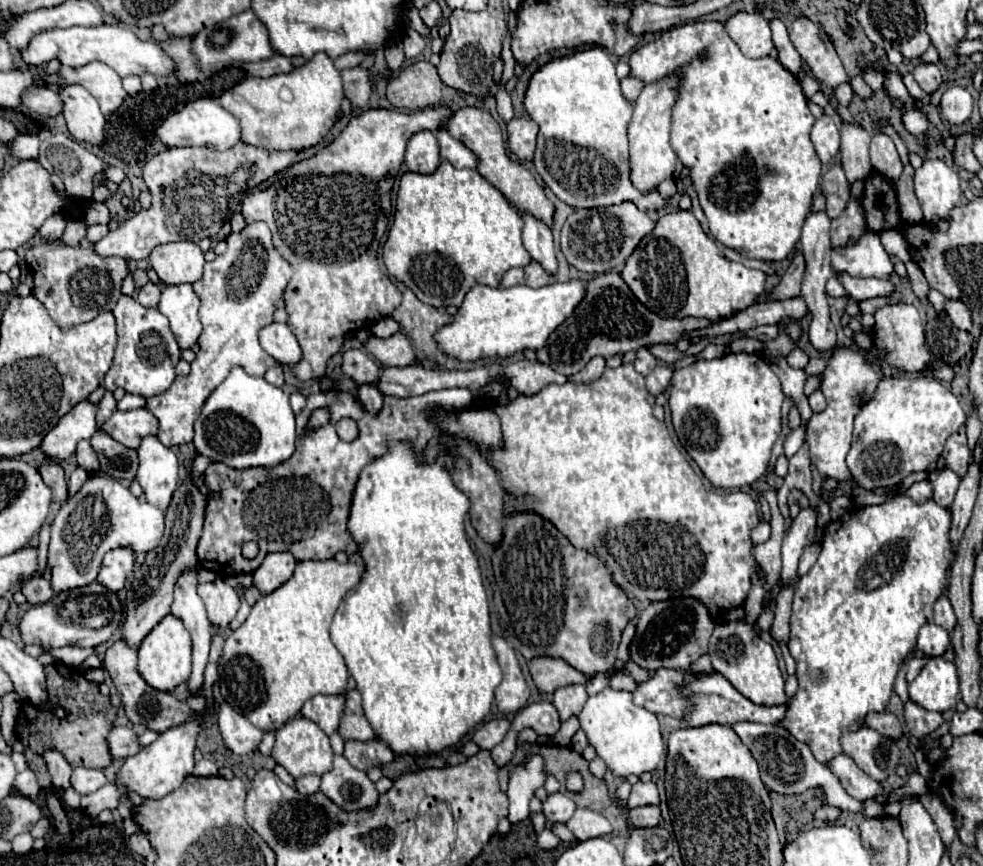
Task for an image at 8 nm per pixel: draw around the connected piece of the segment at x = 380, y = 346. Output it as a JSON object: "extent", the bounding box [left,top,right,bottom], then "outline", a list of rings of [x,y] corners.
{"extent":[366,332,424,366],"outline":[[[398,332],[390,338],[370,338],[366,344],[366,350],[378,358],[384,366],[424,366],[416,352],[412,350],[410,340]]]}

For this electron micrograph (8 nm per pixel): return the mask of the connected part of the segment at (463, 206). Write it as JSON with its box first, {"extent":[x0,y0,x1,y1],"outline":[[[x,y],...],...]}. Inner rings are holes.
{"extent":[384,160,532,308],"outline":[[[442,160],[434,174],[406,172],[400,178],[398,204],[394,224],[390,228],[388,240],[384,244],[384,264],[390,274],[394,274],[402,284],[406,284],[420,302],[434,308],[460,306],[464,296],[474,284],[484,284],[498,288],[502,276],[510,268],[528,266],[532,262],[530,254],[522,244],[524,220],[516,208],[504,198],[500,190],[488,184],[476,170],[454,168],[450,162]]]}

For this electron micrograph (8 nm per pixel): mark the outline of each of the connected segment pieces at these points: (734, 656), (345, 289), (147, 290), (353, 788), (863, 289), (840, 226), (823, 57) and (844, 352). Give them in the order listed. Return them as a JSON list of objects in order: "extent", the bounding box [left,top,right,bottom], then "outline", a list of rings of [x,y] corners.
[{"extent":[708,568,788,706],"outline":[[[758,568],[758,572],[752,578],[752,588],[748,592],[748,600],[746,600],[746,606],[744,606],[746,608],[744,618],[716,626],[716,630],[710,638],[708,654],[712,658],[714,670],[720,672],[740,694],[750,698],[754,704],[782,706],[782,704],[788,702],[788,696],[784,692],[784,678],[782,678],[782,672],[778,668],[778,658],[776,658],[772,646],[766,644],[754,630],[756,620],[762,612],[764,582],[766,582],[766,574],[764,574],[762,568]]]},{"extent":[242,106,454,392],"outline":[[[436,106],[416,112],[396,110],[366,110],[354,116],[344,130],[318,154],[292,164],[280,180],[266,190],[254,190],[242,200],[242,216],[246,222],[264,220],[274,236],[274,248],[294,266],[294,276],[286,286],[288,326],[300,342],[304,360],[292,368],[298,378],[318,378],[322,392],[336,390],[336,382],[328,378],[328,360],[344,346],[344,334],[356,332],[372,322],[390,316],[400,306],[402,294],[378,266],[380,240],[388,230],[392,214],[392,188],[404,162],[406,144],[420,130],[438,132],[454,116],[454,108]]]},{"extent":[138,282,162,308],"outline":[[[148,282],[140,292],[138,292],[138,302],[146,308],[156,308],[158,302],[160,302],[160,292],[162,292],[162,286],[156,286],[152,282]]]},{"extent":[320,756,380,812],"outline":[[[336,756],[334,768],[322,774],[320,790],[346,812],[370,810],[380,798],[376,784],[366,776],[366,772],[350,766],[344,756]]]},{"extent":[838,274,896,300],"outline":[[[838,274],[842,286],[854,300],[868,300],[876,296],[890,296],[896,286],[890,278],[850,278],[848,274]]]},{"extent":[830,198,868,248],"outline":[[[850,198],[842,216],[831,220],[830,242],[832,242],[832,248],[846,246],[850,242],[850,238],[860,238],[866,230],[868,228],[866,228],[864,210],[856,200]]]},{"extent":[790,16,874,100],"outline":[[[806,16],[796,18],[790,28],[790,40],[800,52],[802,60],[812,70],[814,78],[818,78],[824,86],[834,88],[842,82],[850,82],[860,98],[868,100],[874,96],[874,90],[864,82],[862,76],[856,78],[846,76],[834,46],[826,36],[822,36],[820,28],[812,20],[808,20]]]},{"extent":[808,304,932,482],"outline":[[[886,304],[874,314],[876,324],[872,328],[872,348],[860,354],[854,348],[836,348],[822,372],[822,392],[826,396],[826,410],[812,414],[808,422],[808,446],[810,460],[822,476],[834,476],[838,480],[852,482],[852,472],[846,466],[846,456],[854,440],[854,418],[868,404],[878,388],[878,382],[886,376],[886,368],[898,372],[926,372],[932,366],[932,354],[926,348],[924,326],[920,312],[912,304]]]}]

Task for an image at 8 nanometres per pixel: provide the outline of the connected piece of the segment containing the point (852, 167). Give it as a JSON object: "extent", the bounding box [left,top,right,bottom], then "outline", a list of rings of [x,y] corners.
{"extent":[842,122,872,182],"outline":[[[850,122],[842,124],[842,170],[846,172],[848,182],[866,180],[872,172],[872,164],[868,158],[870,134],[864,128],[858,128]]]}

